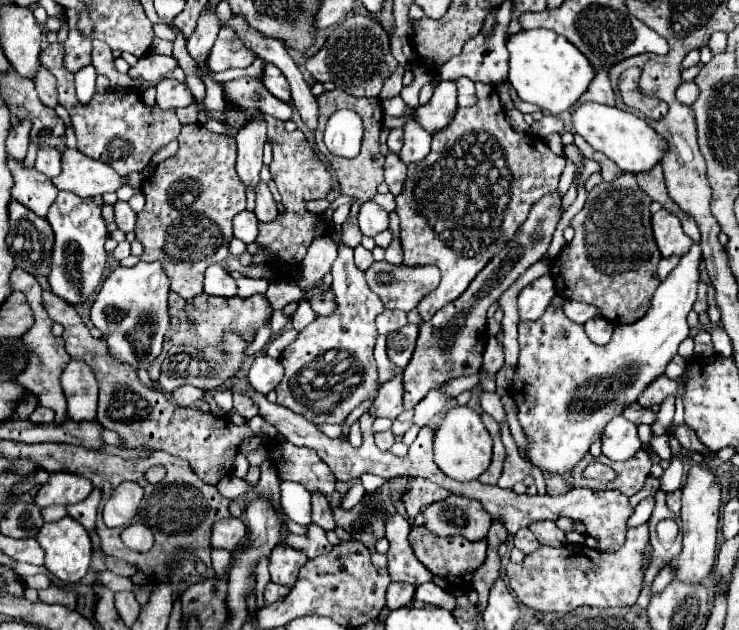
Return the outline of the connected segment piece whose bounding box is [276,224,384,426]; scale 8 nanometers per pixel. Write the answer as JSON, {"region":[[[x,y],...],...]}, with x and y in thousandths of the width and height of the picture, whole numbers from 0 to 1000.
{"region":[[[447,356],[444,375],[457,390],[457,410],[449,419],[449,463],[457,479],[455,498],[428,505],[384,552],[382,578],[387,590],[373,613],[376,641],[409,657],[425,676],[463,673],[484,641],[509,625],[512,590],[503,556],[512,527],[506,505],[520,492],[514,473],[498,457],[493,432],[482,425],[479,397],[463,384],[463,359]]]}

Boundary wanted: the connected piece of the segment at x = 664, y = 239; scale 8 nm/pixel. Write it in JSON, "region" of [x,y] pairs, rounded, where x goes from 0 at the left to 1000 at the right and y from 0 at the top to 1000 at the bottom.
{"region":[[[893,333],[882,340],[882,365],[885,365],[885,381],[890,387],[890,397],[899,410],[909,403],[923,406],[936,390],[936,381],[926,371],[920,349],[904,333]]]}

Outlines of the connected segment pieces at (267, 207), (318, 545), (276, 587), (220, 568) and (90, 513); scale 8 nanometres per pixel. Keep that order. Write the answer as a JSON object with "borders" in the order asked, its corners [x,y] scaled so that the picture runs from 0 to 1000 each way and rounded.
{"borders":[[[[357,289],[346,298],[346,333],[344,337],[352,352],[371,352],[371,346],[376,343],[373,321]]],[[[417,832],[414,838],[417,838],[417,844],[411,851],[387,844],[390,863],[398,867],[398,870],[409,870],[417,879],[417,886],[425,886],[430,879],[438,879],[438,876],[444,876],[449,870],[449,863],[441,857],[441,844],[433,835]]],[[[363,924],[360,933],[357,933],[357,952],[360,952],[360,959],[368,959],[373,952],[382,952],[390,940],[392,940],[390,930],[382,930],[382,927],[373,927],[373,924]]],[[[290,873],[290,876],[287,876],[287,898],[290,898],[292,917],[298,917],[298,914],[303,911],[306,898],[311,895],[311,886],[314,886],[314,879],[306,876],[306,873]]],[[[127,775],[124,784],[122,784],[116,794],[111,794],[111,797],[106,797],[106,800],[100,800],[100,803],[89,803],[89,810],[92,810],[92,816],[95,816],[100,825],[106,825],[119,844],[127,844],[127,841],[130,841],[130,810],[133,810],[134,800],[135,778]]]]}

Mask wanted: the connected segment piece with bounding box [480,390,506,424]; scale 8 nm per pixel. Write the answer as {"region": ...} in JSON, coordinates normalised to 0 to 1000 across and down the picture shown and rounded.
{"region":[[[674,619],[674,625],[660,625],[660,622],[655,622],[652,632],[650,632],[652,651],[660,654],[674,673],[679,673],[679,670],[685,667],[685,654],[682,654],[682,648],[679,648],[679,641],[677,641],[677,625],[679,625],[679,619]]]}

